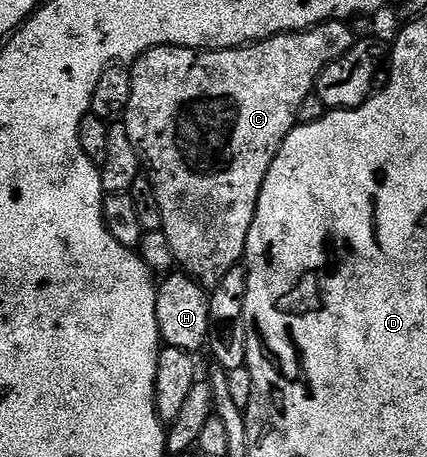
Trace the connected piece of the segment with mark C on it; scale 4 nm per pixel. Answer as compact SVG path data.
M326 20L323 24L307 29L306 32L283 32L279 36L271 36L268 40L258 40L255 44L244 44L241 48L220 48L218 50L200 50L198 48L150 48L138 60L130 65L133 94L129 94L129 106L122 113L122 123L127 125L127 136L131 145L137 150L142 167L151 181L157 194L157 206L161 206L162 239L167 240L175 260L182 271L192 280L199 281L204 288L214 290L224 283L223 280L231 272L235 263L244 259L247 251L249 230L253 226L253 218L257 210L257 202L261 194L261 186L269 174L269 166L273 166L273 158L281 150L285 138L297 126L301 102L313 95L315 84L321 73L337 58L341 58L355 45L357 33L350 28L350 23L342 20Z

